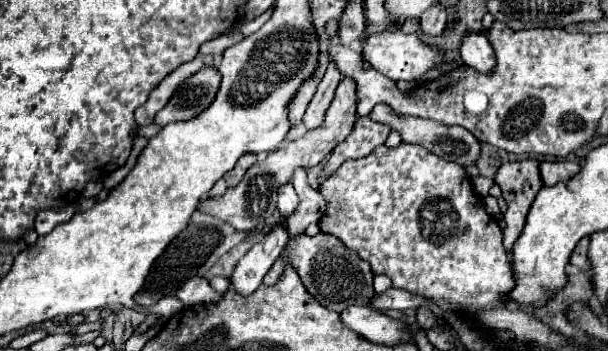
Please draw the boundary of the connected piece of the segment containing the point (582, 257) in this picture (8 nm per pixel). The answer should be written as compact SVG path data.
M582 238L578 242L578 246L574 248L574 252L572 252L572 258L570 258L570 264L574 268L582 270L582 272L590 272L590 266L592 266L590 260L588 260L588 244L590 244L590 240L588 238Z

